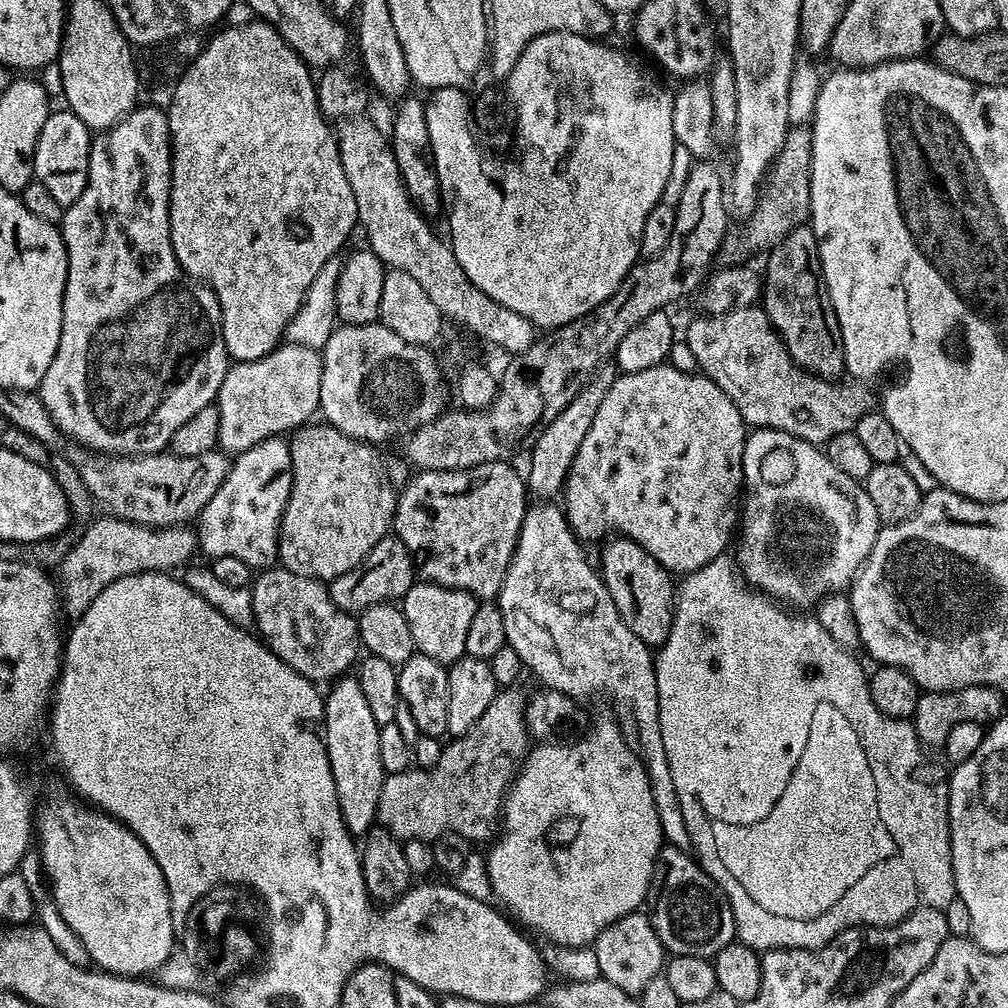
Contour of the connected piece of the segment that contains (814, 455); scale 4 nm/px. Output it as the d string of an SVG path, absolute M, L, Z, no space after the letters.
M758 428L745 435L742 470L742 511L738 516L740 549L734 552L740 575L757 592L796 610L815 609L825 596L843 593L866 562L882 527L878 510L874 510L874 502L870 502L863 483L850 478L850 474L842 474L830 462L827 451L773 428Z

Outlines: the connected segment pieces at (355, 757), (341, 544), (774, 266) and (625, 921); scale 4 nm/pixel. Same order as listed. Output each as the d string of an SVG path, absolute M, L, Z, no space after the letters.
M348 674L337 679L328 690L324 696L322 739L330 758L330 770L334 774L338 810L348 833L354 838L363 838L377 823L378 804L386 775L378 747L381 724L374 722L374 713L371 712L355 675Z
M309 422L293 431L290 436L292 449L292 489L280 523L278 560L286 570L299 576L330 582L346 570L360 567L360 563L378 546L382 537L393 531L392 519L400 489L410 476L410 468L403 459L383 456L379 447L352 436L342 434L327 422Z
M811 227L792 228L782 242L767 253L768 265L762 268L762 307L782 338L790 358L799 368L835 381L844 376L842 330L830 302L820 261L820 242Z
M637 910L618 918L610 926L606 926L594 941L598 954L598 970L601 977L631 994L639 994L656 976L661 975L666 963L666 949L658 938L651 920L643 911Z

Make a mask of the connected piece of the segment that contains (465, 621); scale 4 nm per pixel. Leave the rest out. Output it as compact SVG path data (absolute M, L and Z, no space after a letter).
M427 582L413 583L402 601L406 622L410 622L410 634L416 643L416 651L434 658L439 664L451 666L466 654L466 630L474 619L477 597L457 588Z

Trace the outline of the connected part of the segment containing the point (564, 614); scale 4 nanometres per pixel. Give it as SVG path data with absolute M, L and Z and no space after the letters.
M536 502L525 512L520 537L498 597L502 622L506 622L507 647L518 650L518 658L522 658L525 669L529 673L532 671L544 688L553 688L573 698L605 696L608 700L616 700L615 715L648 772L654 810L658 810L665 841L675 848L691 849L690 830L686 830L686 818L682 818L682 805L678 802L678 790L674 790L670 762L666 762L666 746L662 746L653 649L626 626L622 614L618 614L618 606L614 606L614 598L610 598L606 590L601 573L588 565L580 547L581 541L568 525L568 517L559 503Z

